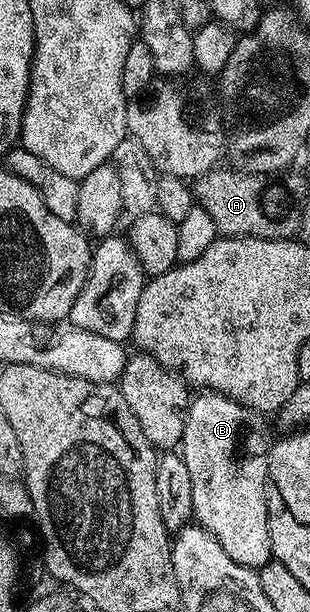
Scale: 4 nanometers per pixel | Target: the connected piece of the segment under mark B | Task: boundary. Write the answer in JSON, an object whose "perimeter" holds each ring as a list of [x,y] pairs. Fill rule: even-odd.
{"perimeter":[[[200,395],[191,402],[188,407],[188,419],[184,428],[184,439],[182,442],[182,456],[186,467],[190,471],[190,484],[194,490],[194,511],[193,518],[198,522],[201,529],[206,530],[218,543],[222,543],[222,551],[234,559],[234,563],[242,563],[248,569],[260,570],[261,567],[273,560],[272,544],[270,543],[270,527],[268,526],[268,450],[269,442],[264,442],[264,437],[260,434],[261,418],[253,410],[245,405],[239,405],[237,401],[231,401],[223,395]]]}

